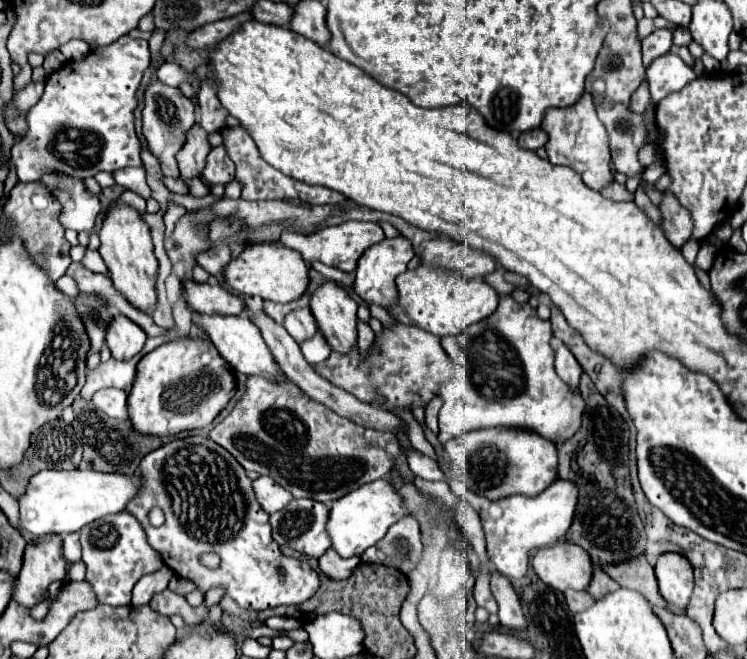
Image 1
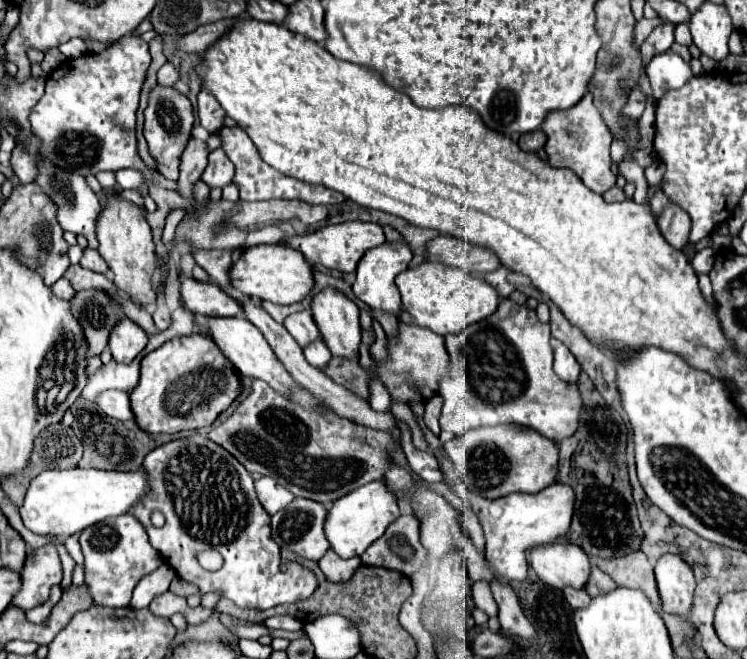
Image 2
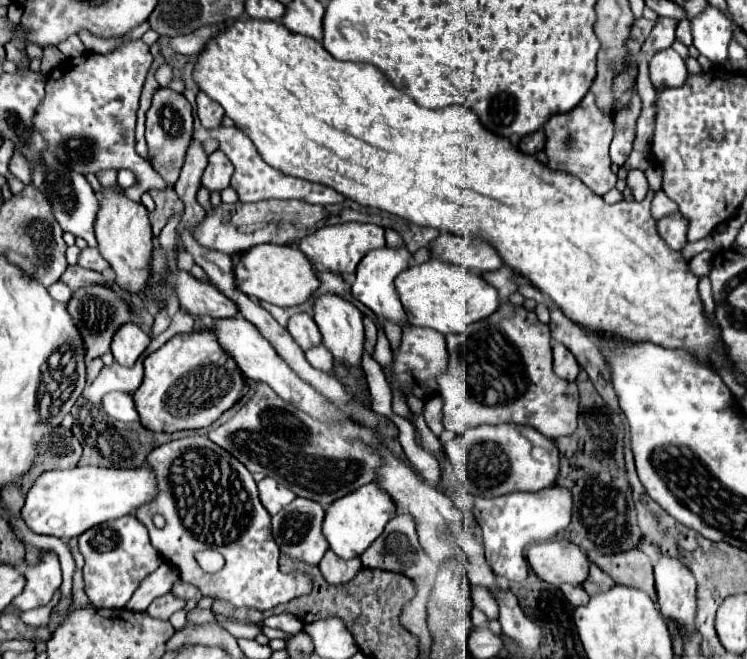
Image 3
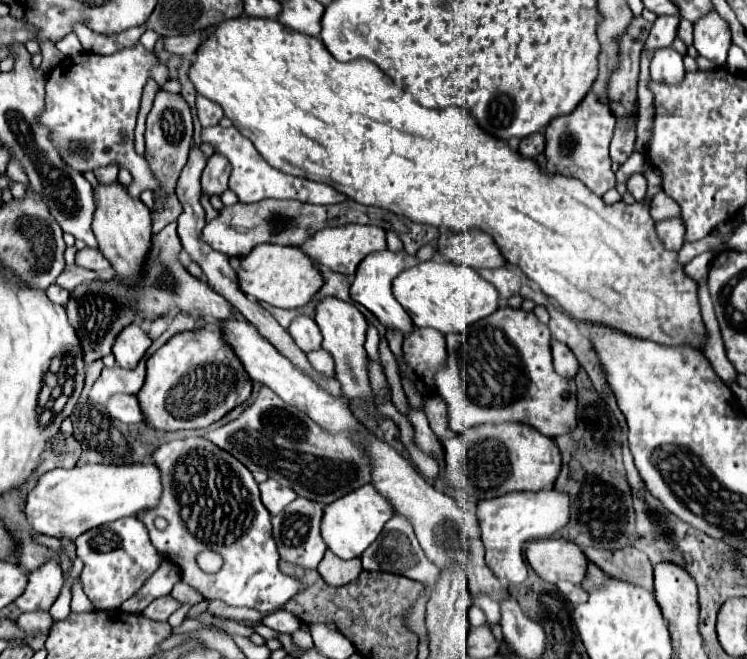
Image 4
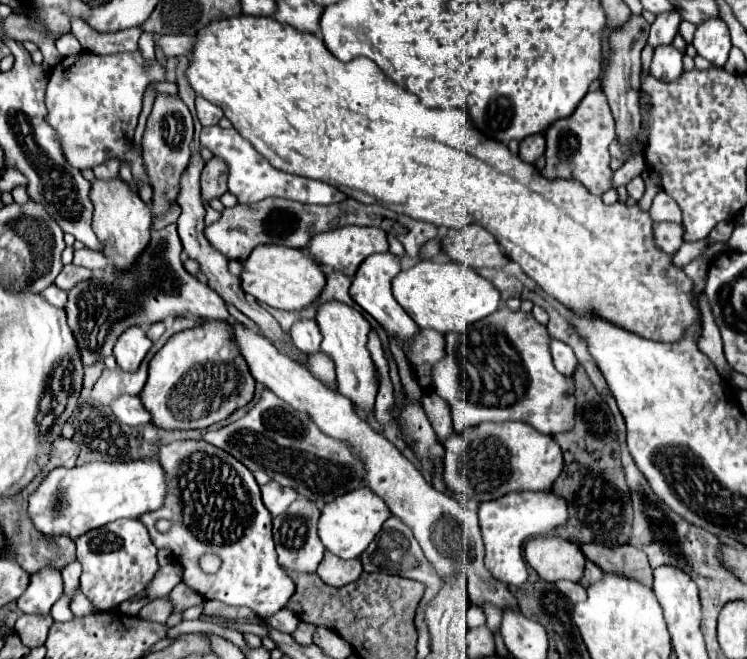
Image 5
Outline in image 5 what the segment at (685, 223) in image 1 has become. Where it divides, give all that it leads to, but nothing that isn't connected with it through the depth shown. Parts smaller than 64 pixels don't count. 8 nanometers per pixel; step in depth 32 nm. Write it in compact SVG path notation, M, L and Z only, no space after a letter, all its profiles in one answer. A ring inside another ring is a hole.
M656 222L654 224L654 236L656 236L656 244L668 252L674 254L680 246L682 246L682 236L684 236L684 226L676 224L676 222Z

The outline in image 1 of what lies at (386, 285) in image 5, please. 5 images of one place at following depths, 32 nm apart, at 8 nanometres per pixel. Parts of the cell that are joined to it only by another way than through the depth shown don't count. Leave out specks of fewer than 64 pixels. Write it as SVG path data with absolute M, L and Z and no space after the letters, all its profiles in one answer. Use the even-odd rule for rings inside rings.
M396 236L396 238L386 238L374 246L370 246L362 258L358 260L358 268L356 268L356 280L354 280L354 292L364 300L364 302L372 302L372 304L380 304L384 308L392 306L396 302L396 286L394 280L398 274L402 274L406 270L406 264L414 258L414 250L412 244L404 238L404 236Z

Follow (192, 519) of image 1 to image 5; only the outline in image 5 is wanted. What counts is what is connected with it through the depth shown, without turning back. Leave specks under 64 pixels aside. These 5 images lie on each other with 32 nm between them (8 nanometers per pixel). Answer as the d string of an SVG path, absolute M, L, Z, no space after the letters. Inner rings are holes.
M176 440L158 450L158 462L166 476L166 498L164 504L156 512L146 512L140 516L144 526L150 532L150 540L160 550L170 550L170 556L184 570L184 584L202 594L206 600L220 600L228 606L248 606L260 618L268 618L282 610L290 596L296 592L294 580L278 566L278 554L274 550L272 540L272 516L264 508L260 500L260 488L252 476L252 472L238 462L232 454L214 448L204 440ZM158 518L166 518L172 522L168 532L158 532L154 522ZM206 552L212 552L222 558L222 566L216 574L206 574L200 570L198 558Z

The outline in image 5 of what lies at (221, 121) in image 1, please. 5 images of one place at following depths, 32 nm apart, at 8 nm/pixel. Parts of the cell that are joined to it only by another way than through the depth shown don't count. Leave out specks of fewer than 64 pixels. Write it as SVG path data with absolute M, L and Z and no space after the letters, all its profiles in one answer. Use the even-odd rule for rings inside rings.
M196 96L196 114L198 114L198 120L200 120L202 126L214 126L224 116L222 110L216 108L216 104L212 104L212 102L208 102L206 98L200 98L200 96Z

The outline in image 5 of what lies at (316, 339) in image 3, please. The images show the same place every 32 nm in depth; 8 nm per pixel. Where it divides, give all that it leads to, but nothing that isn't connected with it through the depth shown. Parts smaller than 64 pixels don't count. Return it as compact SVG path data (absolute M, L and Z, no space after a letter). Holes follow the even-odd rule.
M314 320L294 322L294 326L290 328L290 336L292 336L292 342L296 344L296 348L300 348L304 354L312 354L312 352L320 350L322 334Z

